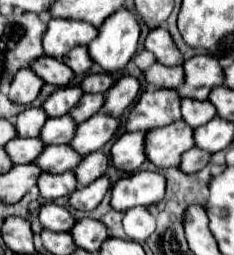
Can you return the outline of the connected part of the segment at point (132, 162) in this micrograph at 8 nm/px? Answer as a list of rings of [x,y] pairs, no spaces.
[[[135,131],[135,133],[123,133],[111,147],[111,161],[117,169],[125,173],[133,173],[139,169],[139,165],[147,159],[145,157],[145,143],[143,143],[145,133]]]

